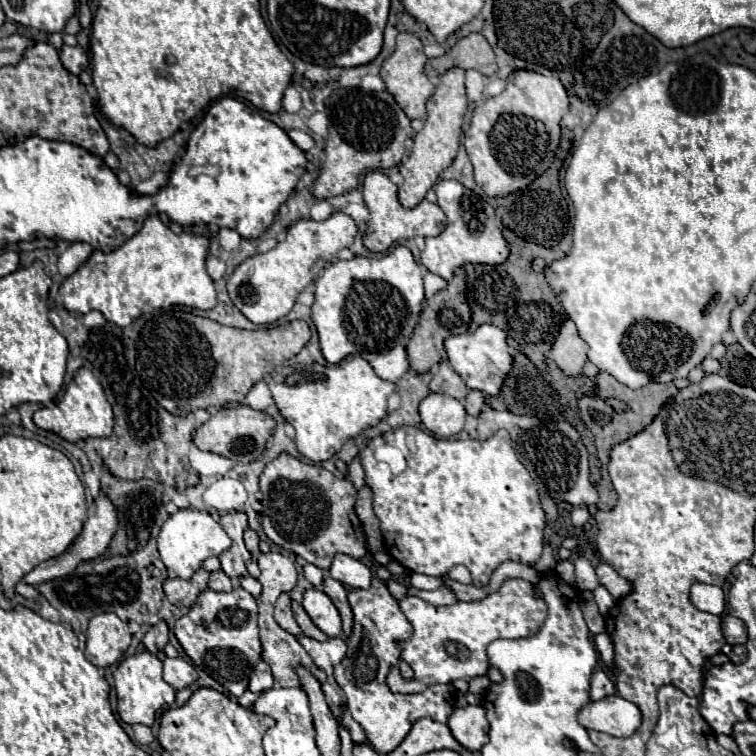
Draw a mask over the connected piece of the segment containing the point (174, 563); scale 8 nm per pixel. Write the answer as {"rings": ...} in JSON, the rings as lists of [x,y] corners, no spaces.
{"rings":[[[179,509],[163,523],[157,537],[157,549],[165,567],[181,579],[191,579],[191,575],[207,557],[219,557],[223,551],[227,551],[227,547],[231,547],[231,539],[223,531],[223,527],[207,511],[201,513],[197,509]]]}

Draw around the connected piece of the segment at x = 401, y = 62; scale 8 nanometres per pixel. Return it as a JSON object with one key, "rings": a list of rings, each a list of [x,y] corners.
{"rings":[[[399,33],[393,55],[381,67],[381,79],[387,85],[387,91],[395,97],[395,101],[399,103],[399,107],[405,111],[405,115],[409,119],[425,119],[425,103],[435,91],[433,83],[423,73],[425,61],[427,61],[427,57],[423,53],[423,45],[421,45],[419,37],[415,37],[411,33]]]}

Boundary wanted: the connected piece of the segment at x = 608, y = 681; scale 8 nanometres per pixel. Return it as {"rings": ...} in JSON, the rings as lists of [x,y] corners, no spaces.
{"rings":[[[595,669],[591,675],[591,699],[597,701],[597,699],[603,699],[613,693],[615,693],[613,679],[603,669]]]}

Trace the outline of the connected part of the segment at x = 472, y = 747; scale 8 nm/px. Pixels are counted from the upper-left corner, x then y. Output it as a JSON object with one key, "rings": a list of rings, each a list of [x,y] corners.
{"rings":[[[467,705],[455,709],[447,725],[453,737],[469,751],[479,751],[487,743],[489,723],[481,705]]]}

